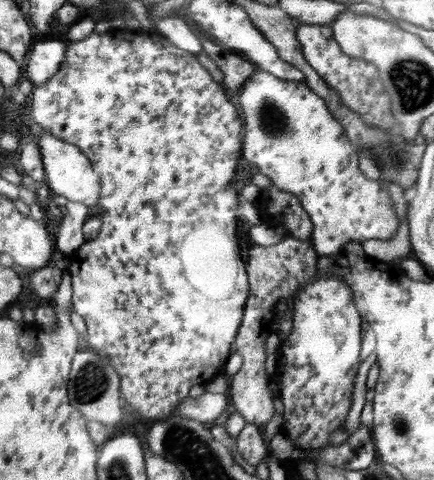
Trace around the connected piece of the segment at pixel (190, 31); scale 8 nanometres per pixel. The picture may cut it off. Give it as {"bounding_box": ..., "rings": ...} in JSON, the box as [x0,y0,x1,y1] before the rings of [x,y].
{"bounding_box":[156,17,202,55],"rings":[[[184,17],[184,20],[180,18],[163,18],[156,23],[157,32],[160,33],[164,38],[167,38],[174,46],[178,48],[187,50],[188,52],[198,55],[202,50],[201,42],[194,31],[194,27],[191,23]]]}

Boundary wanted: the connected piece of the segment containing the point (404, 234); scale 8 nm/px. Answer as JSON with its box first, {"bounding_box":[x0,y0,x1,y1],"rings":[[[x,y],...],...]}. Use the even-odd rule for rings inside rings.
{"bounding_box":[361,217,415,264],"rings":[[[407,217],[399,222],[397,233],[390,240],[363,240],[361,245],[366,255],[387,264],[391,264],[396,259],[414,260],[415,258],[409,239]]]}

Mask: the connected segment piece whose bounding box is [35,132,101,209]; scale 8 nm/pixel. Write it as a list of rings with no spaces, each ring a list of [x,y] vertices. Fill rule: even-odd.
[[[49,132],[35,137],[39,146],[45,172],[45,184],[48,186],[52,197],[64,196],[67,200],[81,202],[92,209],[99,197],[101,180],[87,156],[74,144],[52,136]]]

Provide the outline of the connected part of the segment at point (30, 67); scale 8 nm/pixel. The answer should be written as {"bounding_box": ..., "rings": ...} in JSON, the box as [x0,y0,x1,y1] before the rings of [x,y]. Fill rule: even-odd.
{"bounding_box":[22,38,66,85],"rings":[[[44,38],[31,46],[22,67],[23,78],[32,85],[44,84],[59,69],[66,47],[66,42],[51,38]]]}

